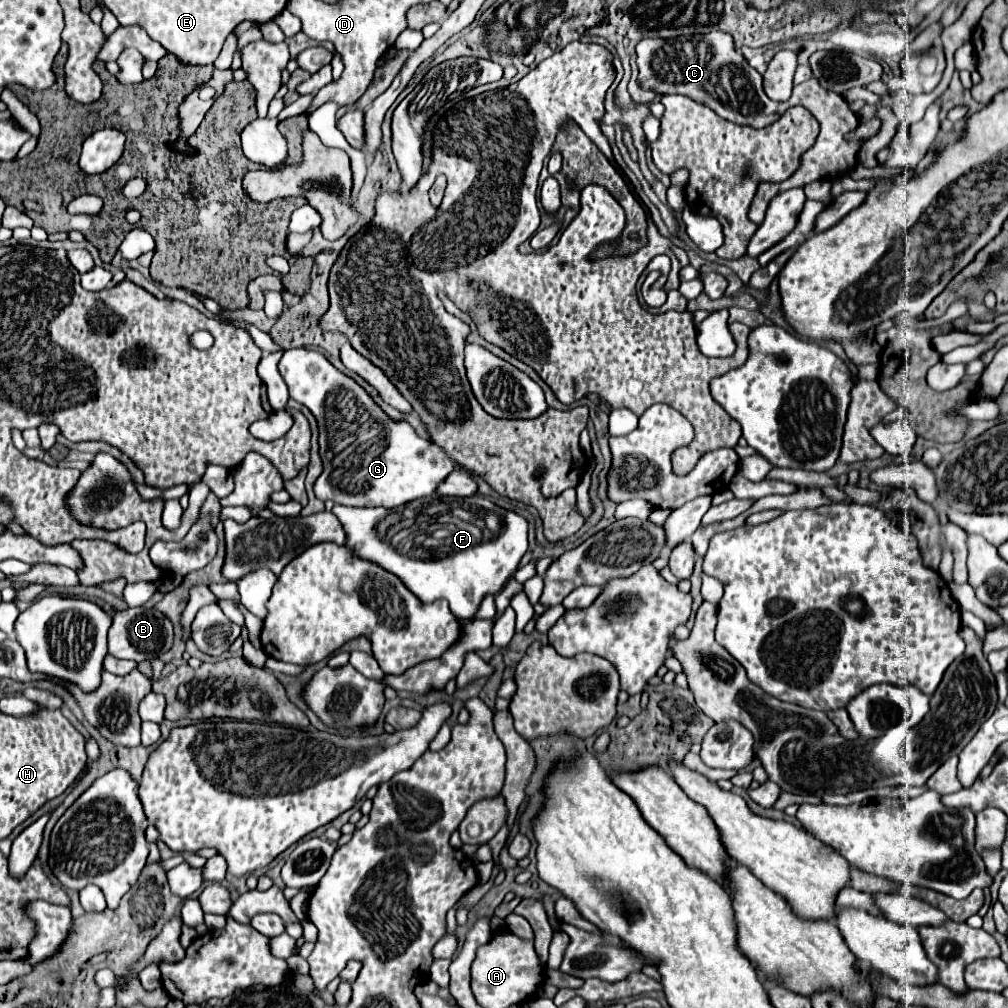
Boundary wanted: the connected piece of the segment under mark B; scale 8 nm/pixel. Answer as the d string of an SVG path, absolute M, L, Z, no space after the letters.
M125 609L113 615L113 625L109 629L109 653L117 659L131 659L135 663L145 659L155 659L165 653L173 643L173 625L157 609Z

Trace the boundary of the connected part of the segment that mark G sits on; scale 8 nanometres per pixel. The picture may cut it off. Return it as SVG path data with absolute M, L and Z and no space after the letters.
M305 347L289 349L279 361L279 373L289 387L289 395L303 403L317 419L319 425L319 455L323 459L323 473L315 483L315 495L321 501L331 499L333 503L347 507L399 507L413 499L433 495L437 485L455 469L455 463L435 443L421 439L407 421L391 421L373 399L347 375L339 373L319 351Z

